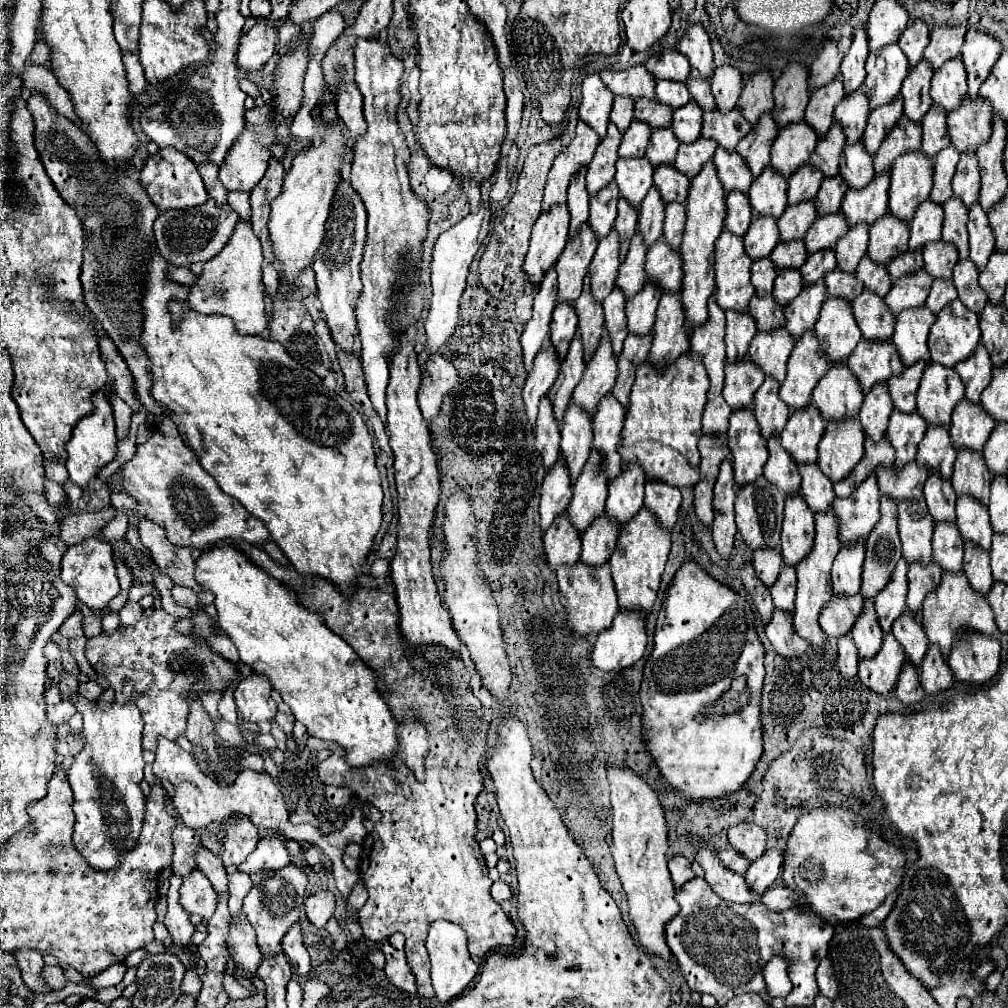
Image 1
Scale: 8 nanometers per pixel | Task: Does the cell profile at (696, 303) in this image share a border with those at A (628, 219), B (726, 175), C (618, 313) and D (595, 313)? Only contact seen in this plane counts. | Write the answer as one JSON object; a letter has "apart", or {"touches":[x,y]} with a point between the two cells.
{"A":"apart","B":{"touches":[718,176]},"C":"apart","D":"apart"}

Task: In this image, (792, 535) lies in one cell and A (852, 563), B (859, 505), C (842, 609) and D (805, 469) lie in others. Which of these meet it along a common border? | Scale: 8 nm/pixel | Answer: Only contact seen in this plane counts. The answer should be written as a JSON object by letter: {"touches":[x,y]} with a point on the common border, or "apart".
{"A":"apart","B":"apart","C":"apart","D":{"touches":[806,502]}}

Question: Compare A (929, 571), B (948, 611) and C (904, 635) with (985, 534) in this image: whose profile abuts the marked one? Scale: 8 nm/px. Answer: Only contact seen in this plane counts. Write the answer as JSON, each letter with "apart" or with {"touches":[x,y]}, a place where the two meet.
{"A":"apart","B":"apart","C":"apart"}

